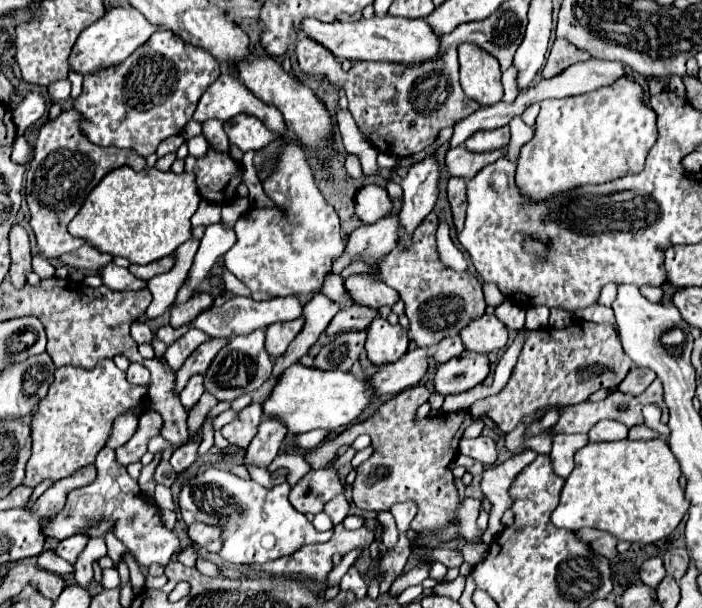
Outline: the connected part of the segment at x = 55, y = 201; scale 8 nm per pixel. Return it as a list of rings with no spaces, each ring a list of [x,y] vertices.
[[[65,110],[59,118],[41,126],[35,144],[35,156],[27,170],[25,196],[31,210],[31,228],[37,238],[37,246],[45,258],[59,258],[85,244],[83,238],[75,238],[67,232],[69,222],[79,212],[89,192],[115,168],[129,166],[133,170],[145,168],[145,158],[133,150],[101,148],[91,144],[79,130],[79,114]]]

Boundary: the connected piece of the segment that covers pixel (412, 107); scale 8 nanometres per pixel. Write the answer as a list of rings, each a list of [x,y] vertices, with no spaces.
[[[451,32],[441,38],[439,54],[433,60],[425,60],[425,64],[357,62],[349,72],[343,72],[341,62],[307,36],[297,42],[295,52],[301,72],[327,76],[333,84],[345,88],[349,112],[353,114],[361,132],[373,140],[379,152],[407,158],[431,146],[439,130],[453,126],[481,108],[461,92],[457,44],[461,44],[461,36]]]

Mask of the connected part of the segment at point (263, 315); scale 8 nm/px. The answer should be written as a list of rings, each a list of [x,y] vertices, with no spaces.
[[[235,296],[231,300],[227,300],[221,306],[213,306],[205,312],[201,312],[195,320],[193,326],[199,328],[201,332],[205,332],[211,338],[231,338],[231,336],[239,336],[239,334],[251,334],[257,328],[267,328],[269,324],[275,322],[285,322],[285,320],[293,320],[299,318],[303,312],[303,304],[289,296],[289,298],[277,298],[277,300],[265,300],[265,302],[257,302],[253,298],[241,298]]]

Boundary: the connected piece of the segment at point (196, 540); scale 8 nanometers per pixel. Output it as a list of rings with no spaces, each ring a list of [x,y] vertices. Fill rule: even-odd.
[[[191,524],[187,530],[193,544],[205,548],[211,554],[219,554],[221,550],[221,530],[213,528],[211,524]]]

